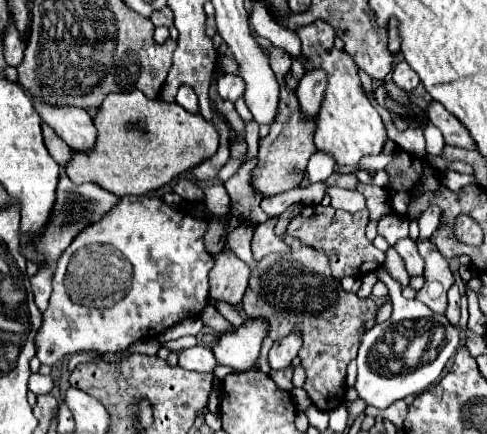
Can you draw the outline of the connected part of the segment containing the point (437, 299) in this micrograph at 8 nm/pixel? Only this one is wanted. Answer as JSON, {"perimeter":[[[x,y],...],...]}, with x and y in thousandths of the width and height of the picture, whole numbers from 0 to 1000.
{"perimeter":[[[860,560],[860,588],[873,601],[873,657],[856,671],[856,694],[873,698],[889,721],[914,726],[918,712],[918,671],[930,657],[930,629],[906,583],[889,569],[889,560]]]}

